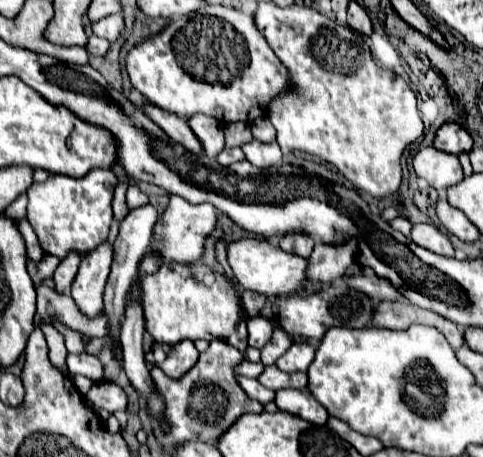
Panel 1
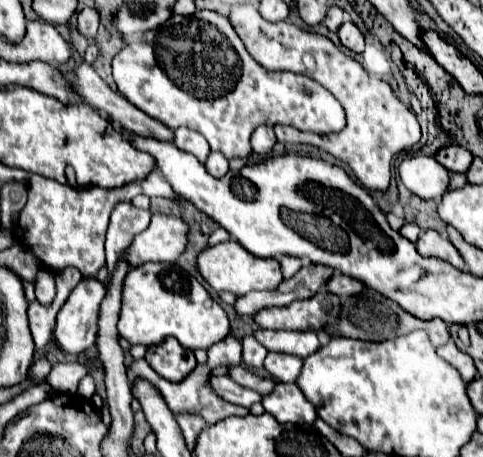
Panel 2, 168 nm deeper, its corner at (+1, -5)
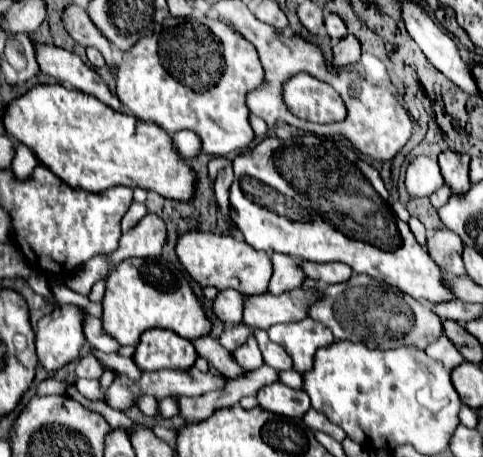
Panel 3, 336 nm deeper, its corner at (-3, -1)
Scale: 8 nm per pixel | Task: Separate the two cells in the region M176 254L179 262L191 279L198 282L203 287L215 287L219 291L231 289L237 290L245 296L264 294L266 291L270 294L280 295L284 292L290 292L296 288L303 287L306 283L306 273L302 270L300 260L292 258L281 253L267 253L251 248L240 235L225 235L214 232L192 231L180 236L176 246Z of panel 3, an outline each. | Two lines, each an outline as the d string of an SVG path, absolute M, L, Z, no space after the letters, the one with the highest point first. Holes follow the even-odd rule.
M192 231L180 236L176 254L184 272L201 286L237 290L247 297L264 294L273 274L270 253L251 248L240 235Z
M271 253L273 274L268 286L268 292L274 295L284 294L306 283L306 273L302 270L300 260L281 253Z

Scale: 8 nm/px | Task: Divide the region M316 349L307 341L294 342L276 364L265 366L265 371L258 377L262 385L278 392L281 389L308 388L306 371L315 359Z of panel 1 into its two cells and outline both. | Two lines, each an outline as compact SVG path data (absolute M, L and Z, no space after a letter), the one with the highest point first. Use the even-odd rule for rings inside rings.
M307 341L294 342L276 361L277 367L287 373L306 372L315 359L316 349Z
M277 364L265 366L264 368L265 371L258 377L258 381L272 391L278 392L281 389L287 388L308 388L308 376L306 372L287 373L281 371L277 367Z

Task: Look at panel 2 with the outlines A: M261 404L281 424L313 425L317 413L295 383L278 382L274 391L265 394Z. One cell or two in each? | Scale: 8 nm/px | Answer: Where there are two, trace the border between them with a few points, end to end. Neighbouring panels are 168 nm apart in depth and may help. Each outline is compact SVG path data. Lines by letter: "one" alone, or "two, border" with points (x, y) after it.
A: one

